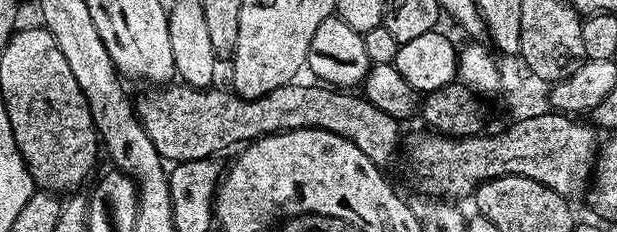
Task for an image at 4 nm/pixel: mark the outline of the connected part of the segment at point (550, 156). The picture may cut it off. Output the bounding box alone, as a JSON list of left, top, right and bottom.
[406,110,600,198]

